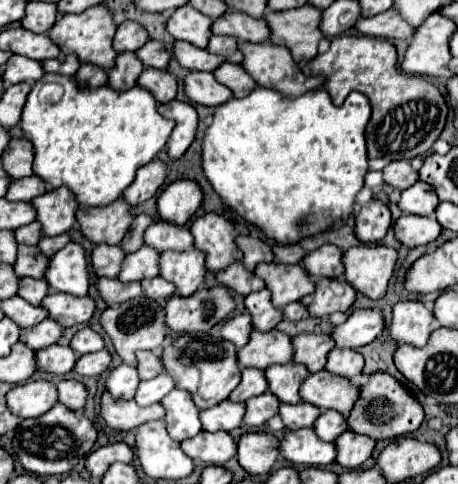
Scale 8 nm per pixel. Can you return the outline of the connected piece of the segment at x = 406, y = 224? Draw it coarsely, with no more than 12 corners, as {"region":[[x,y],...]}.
{"region":[[401,216],[395,238],[407,246],[427,246],[441,226],[435,216]]}

